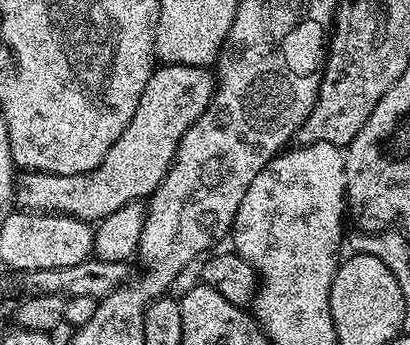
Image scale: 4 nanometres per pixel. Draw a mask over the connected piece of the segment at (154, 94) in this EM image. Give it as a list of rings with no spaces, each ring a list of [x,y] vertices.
[[[161,65],[153,69],[150,80],[146,80],[146,88],[142,92],[142,100],[138,100],[138,108],[134,108],[134,116],[130,116],[130,124],[118,136],[114,148],[106,152],[102,164],[88,174],[75,174],[74,176],[58,176],[46,172],[24,172],[19,175],[16,183],[16,201],[25,211],[39,212],[41,214],[69,214],[72,218],[81,218],[82,221],[95,224],[100,219],[110,216],[110,212],[118,212],[131,202],[139,202],[152,197],[152,193],[162,184],[166,172],[176,161],[178,144],[182,136],[206,112],[216,90],[216,79],[213,71],[206,66],[169,66]]]

